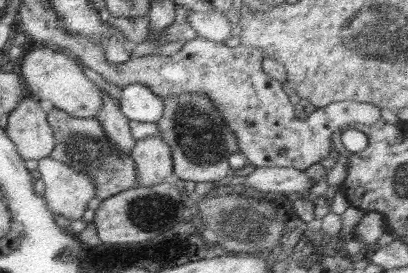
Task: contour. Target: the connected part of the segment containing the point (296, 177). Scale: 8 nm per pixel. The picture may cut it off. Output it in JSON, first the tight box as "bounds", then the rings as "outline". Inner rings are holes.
{"bounds":[245,167,312,194],"outline":[[[255,167],[255,170],[245,176],[245,184],[254,189],[266,192],[288,194],[290,192],[310,191],[312,182],[305,170],[291,167]]]}

